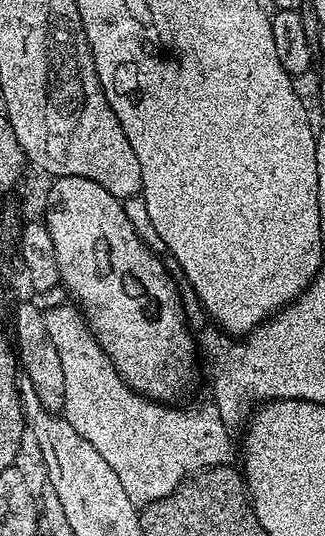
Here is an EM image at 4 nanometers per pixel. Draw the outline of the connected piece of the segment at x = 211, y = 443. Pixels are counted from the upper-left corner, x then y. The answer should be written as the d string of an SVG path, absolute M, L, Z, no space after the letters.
M73 305L54 307L44 311L48 334L55 349L59 351L63 366L64 406L62 415L78 434L83 435L96 450L103 455L104 462L112 467L120 486L139 508L146 507L160 498L166 497L186 479L207 468L229 465L232 458L231 431L223 424L219 410L206 400L189 406L188 411L163 401L154 401L142 396L127 386L123 377L112 366L111 360L103 352L81 311Z

